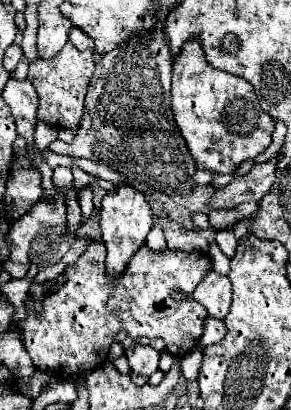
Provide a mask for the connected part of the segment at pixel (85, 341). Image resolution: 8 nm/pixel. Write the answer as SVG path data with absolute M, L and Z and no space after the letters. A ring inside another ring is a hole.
M92 241L84 255L78 257L76 263L68 265L64 271L66 281L42 297L42 309L36 311L34 299L26 297L26 325L22 325L22 341L26 341L26 351L34 361L34 367L40 371L48 371L50 375L56 375L58 379L70 381L80 375L86 375L94 371L96 367L106 363L108 347L114 343L114 337L120 329L124 329L130 337L162 337L166 341L166 349L172 355L184 355L192 351L198 345L198 339L202 335L202 317L206 317L206 309L192 299L194 287L212 271L212 263L208 259L208 253L186 253L186 251L174 251L164 249L162 253L154 253L146 243L142 249L138 249L138 255L130 259L130 265L126 267L126 273L118 277L118 281L110 281L106 277L104 269L106 259L106 247L98 241ZM172 291L184 293L188 299L176 301L172 299Z

